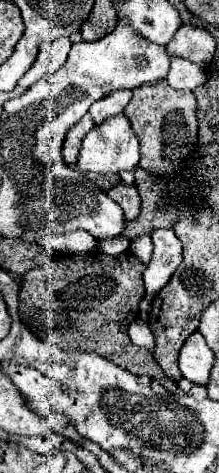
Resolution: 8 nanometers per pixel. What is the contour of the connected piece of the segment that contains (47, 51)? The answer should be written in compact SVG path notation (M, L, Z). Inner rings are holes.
M61 37L57 41L51 41L51 43L45 43L41 49L39 49L39 55L35 59L35 63L31 65L31 69L23 75L21 83L23 83L23 93L33 85L37 83L39 79L43 79L47 73L53 73L57 69L61 69L67 61L67 55L69 55L69 49L71 49L71 41L67 37Z

